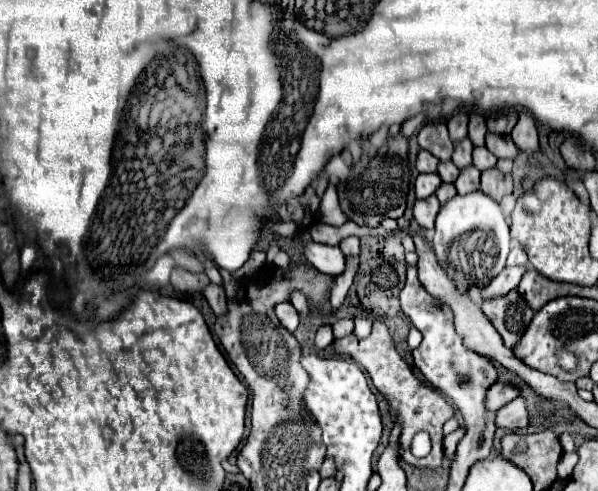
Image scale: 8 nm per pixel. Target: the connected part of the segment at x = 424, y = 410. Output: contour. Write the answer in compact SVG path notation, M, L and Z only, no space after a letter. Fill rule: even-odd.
M374 322L372 334L364 340L358 340L354 334L344 336L340 340L334 342L336 352L340 354L350 354L354 358L354 362L358 362L360 366L364 366L364 370L370 374L374 386L386 396L386 400L390 402L390 410L398 414L398 420L402 422L402 434L400 434L400 456L406 464L416 466L416 468L430 468L430 470L438 470L442 466L444 460L444 450L442 450L442 426L446 420L450 420L454 416L454 408L442 398L442 394L426 384L422 384L412 370L408 368L408 364L400 358L400 354L396 352L394 344L392 344L392 336L388 334L388 328L382 322ZM416 432L428 432L430 440L432 440L432 450L426 458L416 458L410 452L410 444Z

